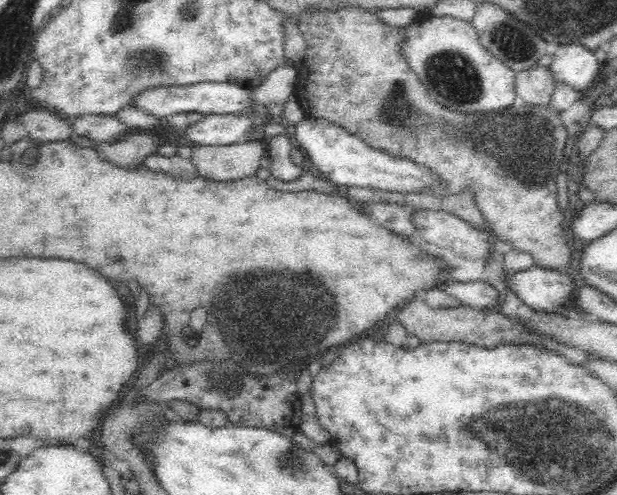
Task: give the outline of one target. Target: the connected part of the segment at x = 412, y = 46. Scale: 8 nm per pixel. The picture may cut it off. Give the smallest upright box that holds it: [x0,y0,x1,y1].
[405,16,519,114]

